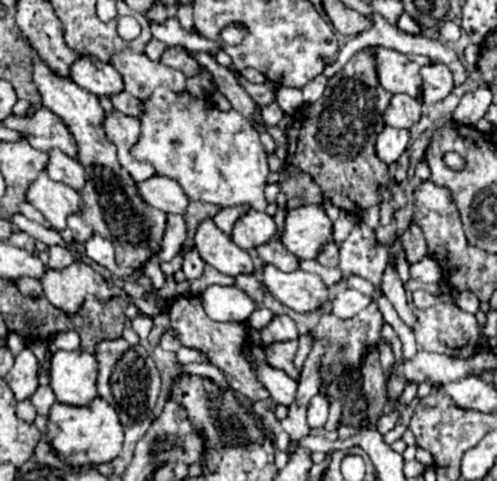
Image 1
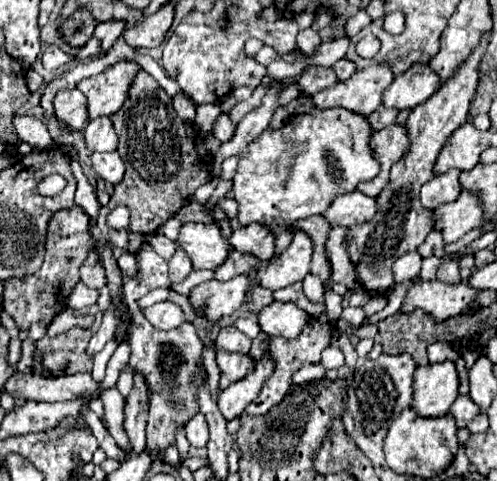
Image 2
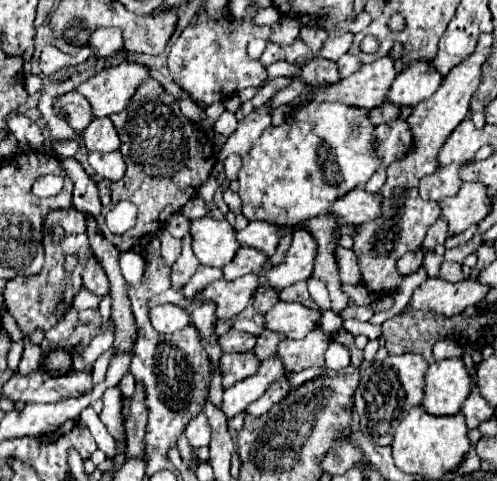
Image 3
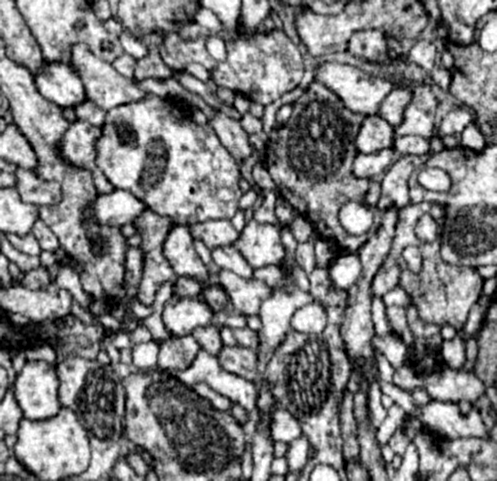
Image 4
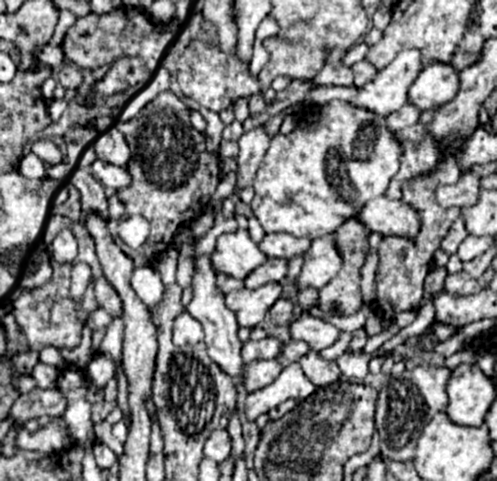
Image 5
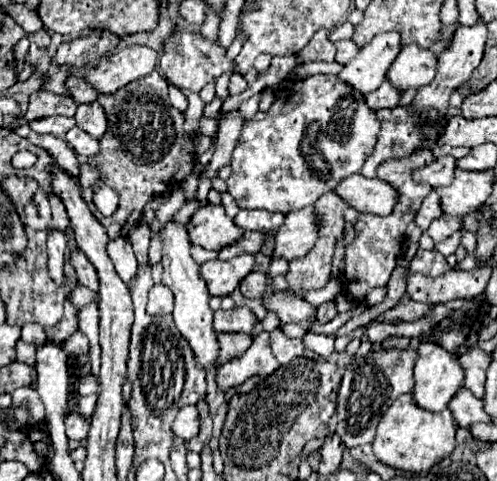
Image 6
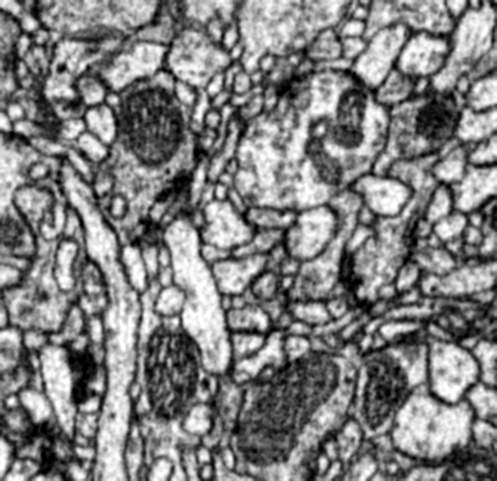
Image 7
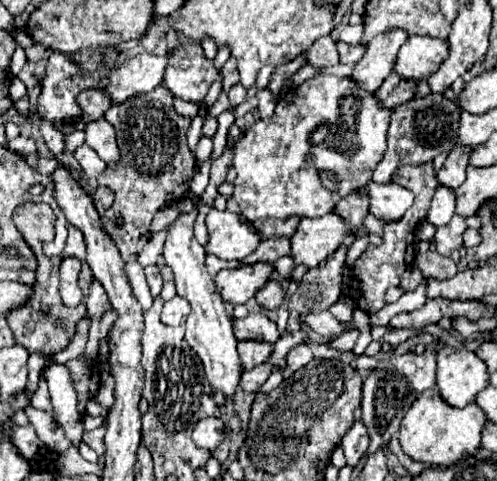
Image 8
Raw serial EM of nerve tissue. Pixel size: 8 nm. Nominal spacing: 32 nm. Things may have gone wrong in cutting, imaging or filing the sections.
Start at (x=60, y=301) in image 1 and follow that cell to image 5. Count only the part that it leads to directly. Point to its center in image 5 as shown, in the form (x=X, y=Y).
(x=450, y=309)

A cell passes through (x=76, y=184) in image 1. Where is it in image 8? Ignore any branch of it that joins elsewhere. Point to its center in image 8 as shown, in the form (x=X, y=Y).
(x=454, y=172)

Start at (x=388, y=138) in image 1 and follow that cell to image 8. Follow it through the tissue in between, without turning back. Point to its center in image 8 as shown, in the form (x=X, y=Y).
(x=93, y=167)

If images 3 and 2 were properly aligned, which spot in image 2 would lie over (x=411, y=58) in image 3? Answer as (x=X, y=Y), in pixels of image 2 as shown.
(x=411, y=56)

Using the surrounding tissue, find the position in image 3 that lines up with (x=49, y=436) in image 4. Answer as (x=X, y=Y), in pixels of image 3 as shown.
(x=437, y=432)

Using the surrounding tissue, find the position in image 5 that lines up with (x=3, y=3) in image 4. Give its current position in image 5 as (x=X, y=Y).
(x=485, y=7)

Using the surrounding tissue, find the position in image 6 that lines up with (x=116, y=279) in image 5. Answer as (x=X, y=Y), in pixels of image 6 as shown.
(x=90, y=247)

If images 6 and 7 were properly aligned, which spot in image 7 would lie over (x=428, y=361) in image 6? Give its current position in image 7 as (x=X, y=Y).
(x=439, y=354)

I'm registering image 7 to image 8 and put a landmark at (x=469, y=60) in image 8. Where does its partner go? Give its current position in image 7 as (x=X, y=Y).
(x=474, y=57)

